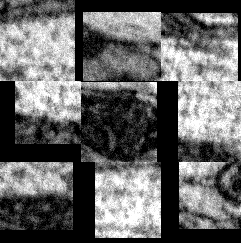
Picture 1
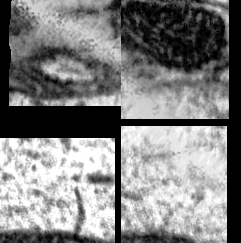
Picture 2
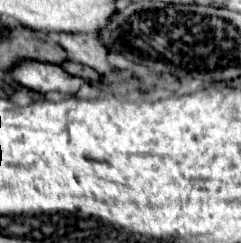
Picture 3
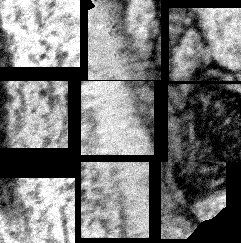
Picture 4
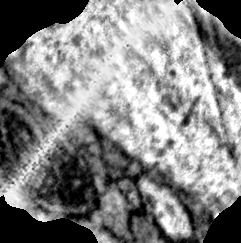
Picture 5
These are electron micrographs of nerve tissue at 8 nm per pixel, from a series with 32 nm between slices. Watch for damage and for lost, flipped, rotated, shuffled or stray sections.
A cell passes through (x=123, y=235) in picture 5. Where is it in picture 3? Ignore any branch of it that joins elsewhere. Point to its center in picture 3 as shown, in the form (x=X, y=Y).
(x=86, y=49)

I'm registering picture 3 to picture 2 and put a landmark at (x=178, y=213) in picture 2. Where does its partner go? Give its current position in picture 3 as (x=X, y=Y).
(x=187, y=206)

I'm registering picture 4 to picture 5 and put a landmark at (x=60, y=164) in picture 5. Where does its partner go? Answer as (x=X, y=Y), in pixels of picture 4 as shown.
(x=206, y=108)

